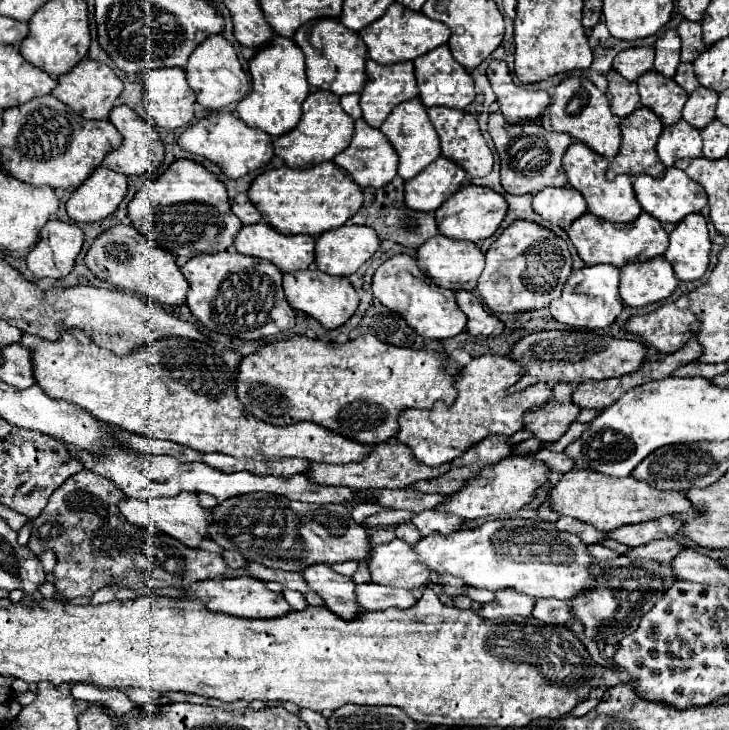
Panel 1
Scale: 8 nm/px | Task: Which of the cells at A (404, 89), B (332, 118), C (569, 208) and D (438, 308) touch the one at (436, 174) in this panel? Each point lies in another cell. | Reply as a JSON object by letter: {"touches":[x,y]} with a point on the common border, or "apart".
{"A":"apart","B":"apart","C":"apart","D":"apart"}

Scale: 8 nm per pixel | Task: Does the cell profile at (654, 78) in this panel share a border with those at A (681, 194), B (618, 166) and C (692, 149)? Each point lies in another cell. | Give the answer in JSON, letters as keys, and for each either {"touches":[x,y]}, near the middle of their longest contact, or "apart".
{"A":"apart","B":{"touches":[654,113]},"C":{"touches":[674,123]}}

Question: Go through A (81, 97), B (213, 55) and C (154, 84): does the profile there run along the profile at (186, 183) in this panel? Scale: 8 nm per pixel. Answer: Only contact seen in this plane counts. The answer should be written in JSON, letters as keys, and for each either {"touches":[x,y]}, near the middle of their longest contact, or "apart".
{"A":"apart","B":"apart","C":"apart"}

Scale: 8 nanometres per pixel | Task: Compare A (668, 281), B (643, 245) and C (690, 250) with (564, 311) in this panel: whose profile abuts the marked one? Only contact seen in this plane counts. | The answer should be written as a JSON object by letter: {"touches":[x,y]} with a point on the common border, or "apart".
{"A":{"touches":[618,289]},"B":{"touches":[603,264]},"C":"apart"}

